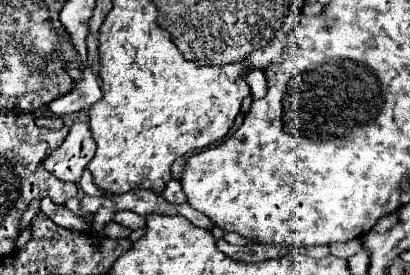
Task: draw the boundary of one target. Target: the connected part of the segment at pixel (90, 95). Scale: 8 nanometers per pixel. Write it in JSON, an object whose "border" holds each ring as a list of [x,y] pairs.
{"border":[[[85,68],[81,80],[75,82],[73,90],[67,92],[65,96],[59,96],[59,98],[51,100],[51,102],[49,102],[49,110],[51,110],[55,116],[63,116],[63,114],[87,110],[87,108],[91,108],[99,98],[101,98],[99,80],[97,80],[97,76],[93,74],[91,68]]]}

